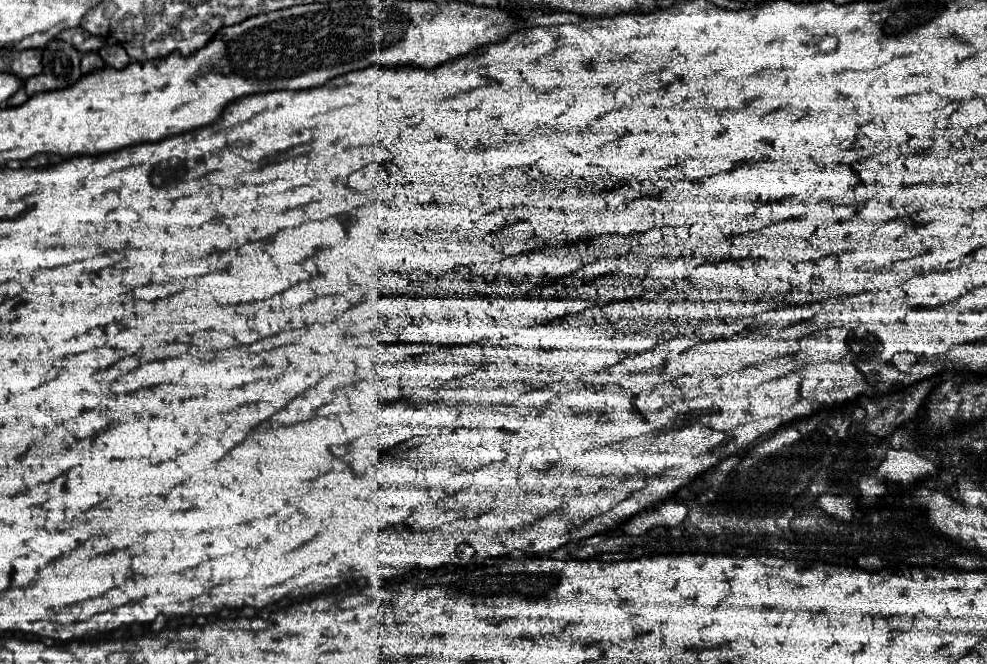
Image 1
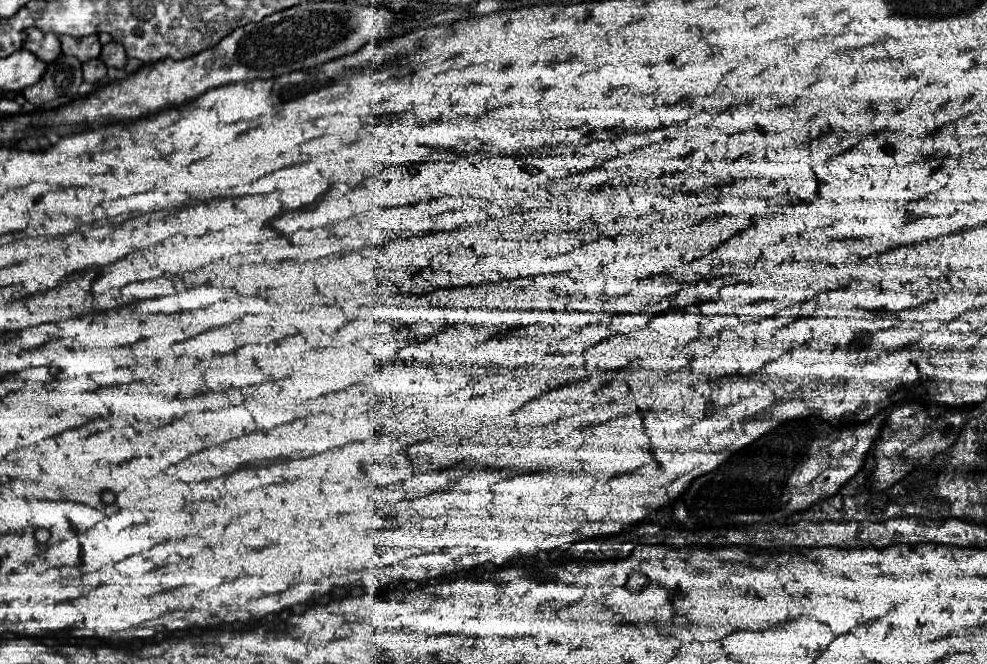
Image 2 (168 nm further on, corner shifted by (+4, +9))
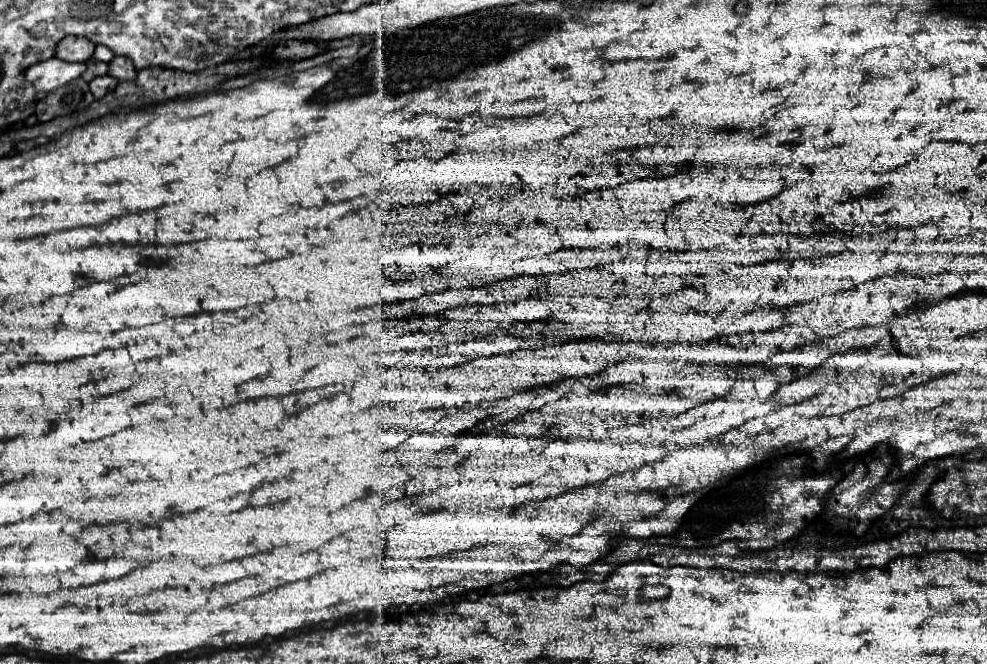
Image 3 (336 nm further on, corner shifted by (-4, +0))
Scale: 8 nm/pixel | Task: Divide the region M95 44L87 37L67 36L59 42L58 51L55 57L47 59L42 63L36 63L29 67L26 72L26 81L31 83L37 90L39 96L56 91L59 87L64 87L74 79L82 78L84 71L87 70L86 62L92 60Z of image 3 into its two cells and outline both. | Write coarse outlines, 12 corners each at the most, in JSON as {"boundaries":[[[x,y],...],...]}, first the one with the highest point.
{"boundaries":[[[67,36],[56,57],[69,63],[89,62],[95,46],[87,37]],[[55,56],[29,67],[41,96],[82,78],[86,62]]]}

